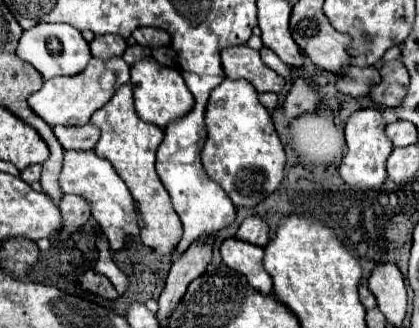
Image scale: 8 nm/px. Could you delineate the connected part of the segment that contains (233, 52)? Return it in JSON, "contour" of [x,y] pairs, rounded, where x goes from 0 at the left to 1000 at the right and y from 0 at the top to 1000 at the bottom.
{"contour":[[[558,137],[558,143],[539,143],[530,149],[530,204],[539,235],[549,241],[587,241],[597,247],[611,277],[654,277],[654,284],[673,284],[683,265],[683,247],[649,216],[644,204],[635,204],[616,168],[616,155],[597,149],[592,137]]]}

